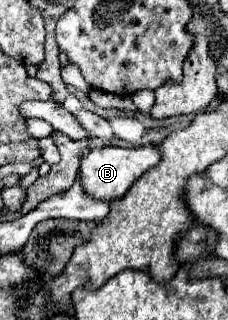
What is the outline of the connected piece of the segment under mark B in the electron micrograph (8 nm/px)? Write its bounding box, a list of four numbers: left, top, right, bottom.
[79,144,161,200]

